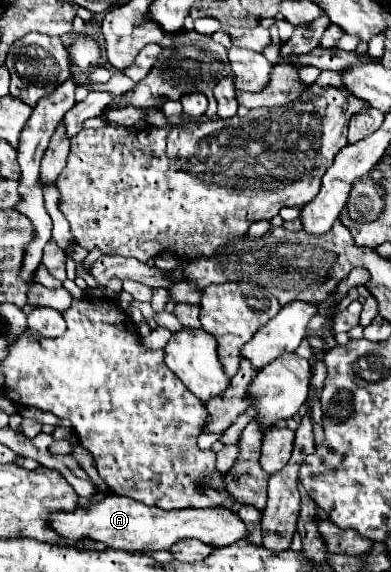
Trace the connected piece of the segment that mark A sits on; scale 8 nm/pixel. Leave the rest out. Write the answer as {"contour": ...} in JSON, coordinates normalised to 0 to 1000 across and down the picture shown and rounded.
{"contour":[[[274,864],[269,874],[238,881],[233,888],[197,888],[197,895],[151,895],[130,902],[130,920],[187,955],[202,941],[228,937],[248,948],[263,948],[284,958],[309,962],[432,962],[458,944],[499,941],[545,958],[575,958],[581,951],[601,951],[627,941],[632,920],[611,909],[611,899],[586,888],[473,888],[473,892],[412,892],[396,885],[355,881],[325,867]]]}

